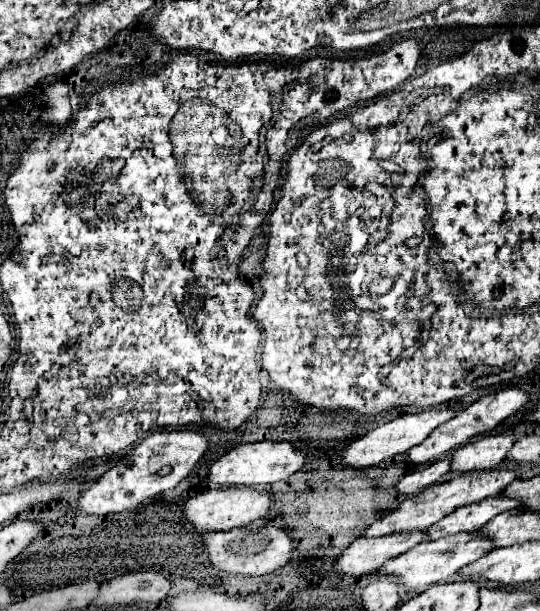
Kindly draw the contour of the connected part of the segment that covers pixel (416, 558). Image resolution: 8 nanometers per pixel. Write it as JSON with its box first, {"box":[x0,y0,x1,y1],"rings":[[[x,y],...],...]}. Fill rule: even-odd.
{"box":[378,530,492,592],"rings":[[[478,530],[474,532],[458,532],[454,536],[446,536],[446,538],[438,538],[438,540],[426,540],[422,544],[418,544],[416,548],[388,560],[378,572],[384,574],[394,574],[400,578],[400,582],[406,586],[406,590],[410,592],[422,592],[428,586],[434,584],[442,584],[446,580],[450,580],[460,568],[464,568],[466,564],[486,556],[488,552],[492,552],[490,548],[490,540],[482,540],[482,536],[478,536]]]}

